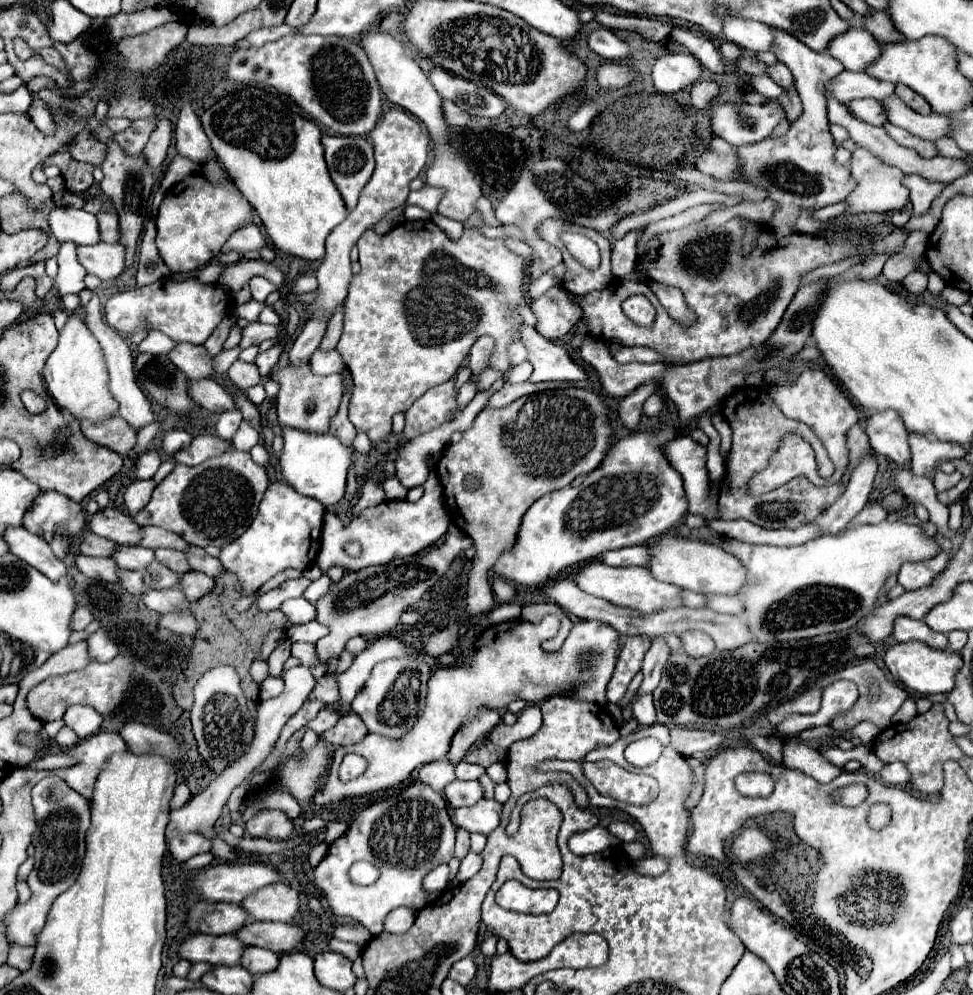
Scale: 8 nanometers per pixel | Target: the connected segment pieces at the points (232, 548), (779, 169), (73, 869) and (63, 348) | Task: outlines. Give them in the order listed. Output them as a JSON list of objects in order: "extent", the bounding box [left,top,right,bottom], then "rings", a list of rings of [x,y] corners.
[{"extent":[219,480,325,592],"rings":[[[283,480],[273,482],[261,500],[259,514],[249,530],[235,542],[221,548],[219,560],[229,572],[237,574],[243,592],[255,592],[277,572],[285,568],[305,570],[315,562],[323,516],[325,508],[321,502],[295,492],[295,488],[287,486]]]},{"extent":[737,28,855,236],"rings":[[[771,28],[775,34],[773,52],[783,62],[795,78],[795,88],[803,102],[803,114],[797,122],[791,124],[789,132],[781,138],[767,138],[751,146],[739,146],[737,154],[741,158],[741,170],[745,182],[753,182],[769,192],[769,198],[781,202],[781,208],[775,212],[771,220],[771,230],[779,236],[791,234],[791,224],[795,216],[803,208],[823,208],[829,204],[843,202],[849,192],[855,188],[855,180],[849,168],[837,164],[835,160],[835,142],[829,132],[827,108],[825,108],[825,82],[833,80],[839,72],[843,72],[843,64],[829,54],[819,54],[799,40],[795,40],[789,32],[779,32]]]},{"extent":[5,776,89,946],"rings":[[[47,776],[33,788],[33,808],[37,818],[37,830],[33,832],[35,868],[27,878],[31,898],[25,904],[17,904],[11,914],[5,916],[7,940],[19,946],[35,946],[41,934],[53,900],[63,894],[81,870],[85,856],[85,834],[89,830],[89,800],[69,788],[59,776]]]},{"extent":[43,312,117,422],"rings":[[[79,312],[69,314],[63,330],[59,332],[59,344],[49,356],[43,374],[53,400],[79,420],[87,418],[91,422],[99,422],[111,418],[117,410],[117,404],[107,390],[107,368],[103,364],[103,352],[95,336],[91,336],[87,324],[83,324],[83,316]]]}]

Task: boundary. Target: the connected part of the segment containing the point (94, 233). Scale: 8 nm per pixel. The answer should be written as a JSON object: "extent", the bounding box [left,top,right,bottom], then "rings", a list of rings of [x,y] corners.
{"extent":[49,206,99,244],"rings":[[[59,206],[49,214],[51,232],[59,242],[75,242],[75,244],[97,244],[99,224],[97,214],[85,212],[83,208],[67,208]]]}

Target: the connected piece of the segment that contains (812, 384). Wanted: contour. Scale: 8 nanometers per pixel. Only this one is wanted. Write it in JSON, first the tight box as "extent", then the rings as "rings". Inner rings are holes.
{"extent":[767,370,859,486],"rings":[[[805,370],[801,372],[801,376],[793,382],[793,384],[771,384],[767,386],[767,394],[779,404],[781,412],[787,418],[805,422],[807,426],[811,426],[815,430],[815,434],[823,440],[823,446],[829,452],[831,462],[835,464],[835,474],[831,478],[821,478],[819,472],[801,472],[803,476],[807,476],[815,486],[827,486],[827,484],[835,484],[843,478],[845,468],[849,464],[849,448],[847,448],[847,432],[851,426],[855,426],[859,422],[859,414],[853,408],[851,400],[837,388],[837,384],[821,370]]]}

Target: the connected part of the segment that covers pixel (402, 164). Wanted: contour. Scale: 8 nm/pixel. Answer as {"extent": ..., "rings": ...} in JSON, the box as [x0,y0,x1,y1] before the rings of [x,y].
{"extent":[309,108,429,316],"rings":[[[389,108],[387,112],[381,114],[379,122],[375,124],[375,128],[369,132],[369,138],[373,142],[375,148],[375,172],[369,180],[369,184],[361,190],[359,196],[359,204],[355,206],[355,210],[349,212],[349,216],[327,236],[327,254],[317,270],[317,280],[319,280],[319,288],[317,288],[317,302],[309,306],[309,314],[313,316],[319,308],[327,310],[329,314],[335,312],[337,304],[341,304],[347,298],[347,288],[351,282],[351,260],[349,260],[349,252],[353,248],[353,244],[359,240],[359,236],[373,228],[387,212],[399,208],[405,204],[407,194],[409,194],[409,182],[413,178],[417,178],[417,174],[423,170],[425,162],[427,162],[427,152],[429,152],[429,132],[427,128],[413,118],[407,110],[403,108]]]}

